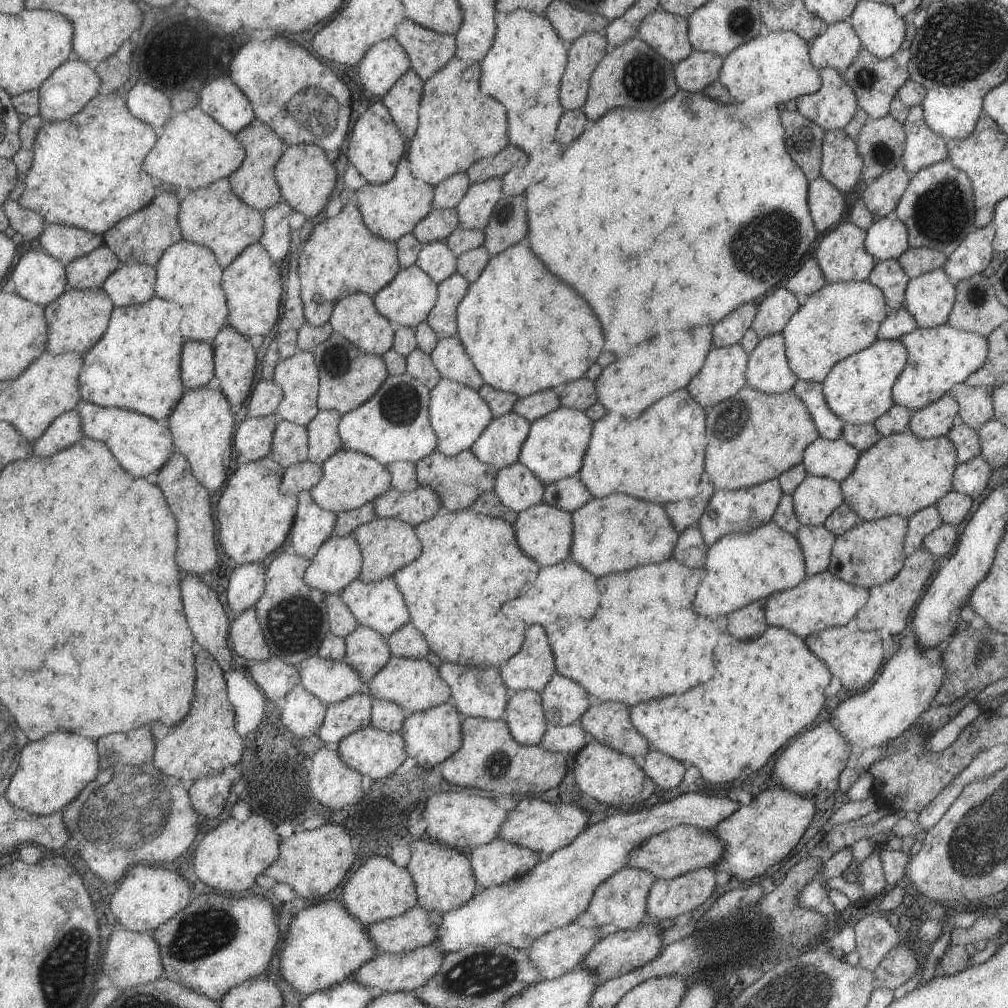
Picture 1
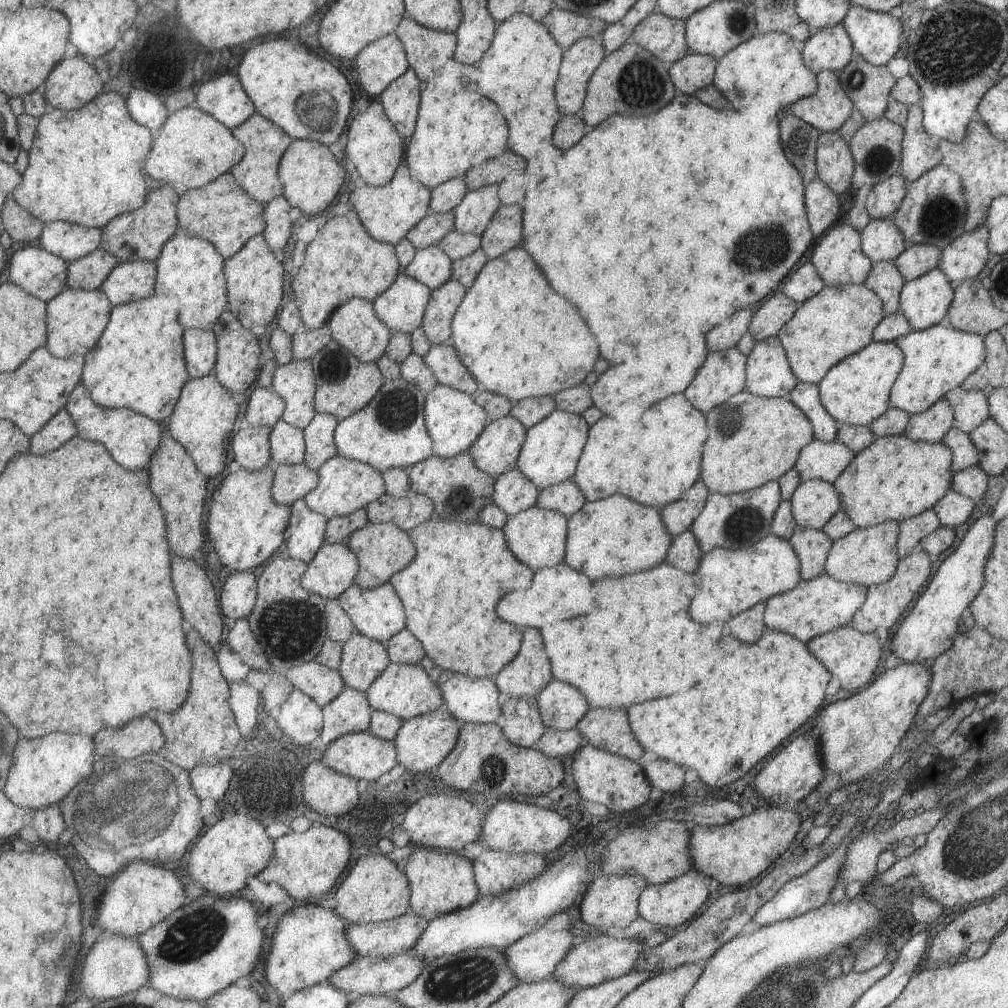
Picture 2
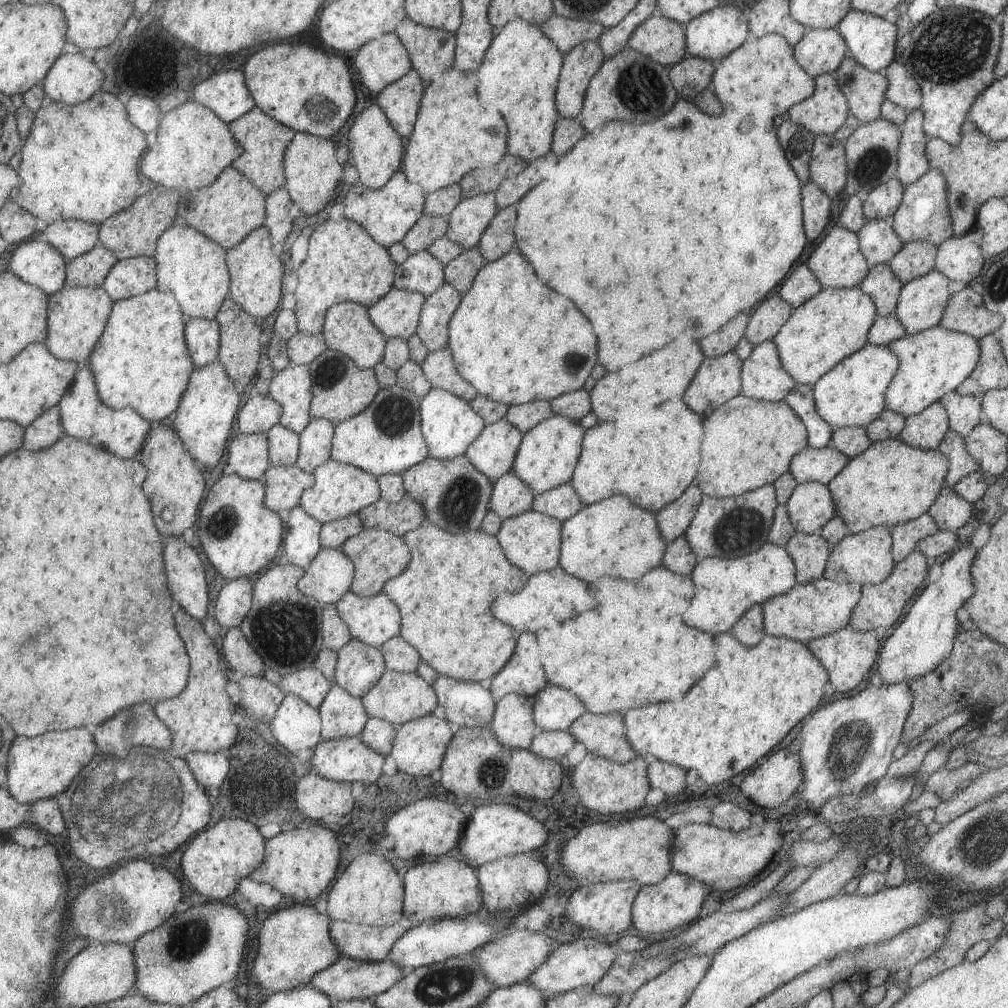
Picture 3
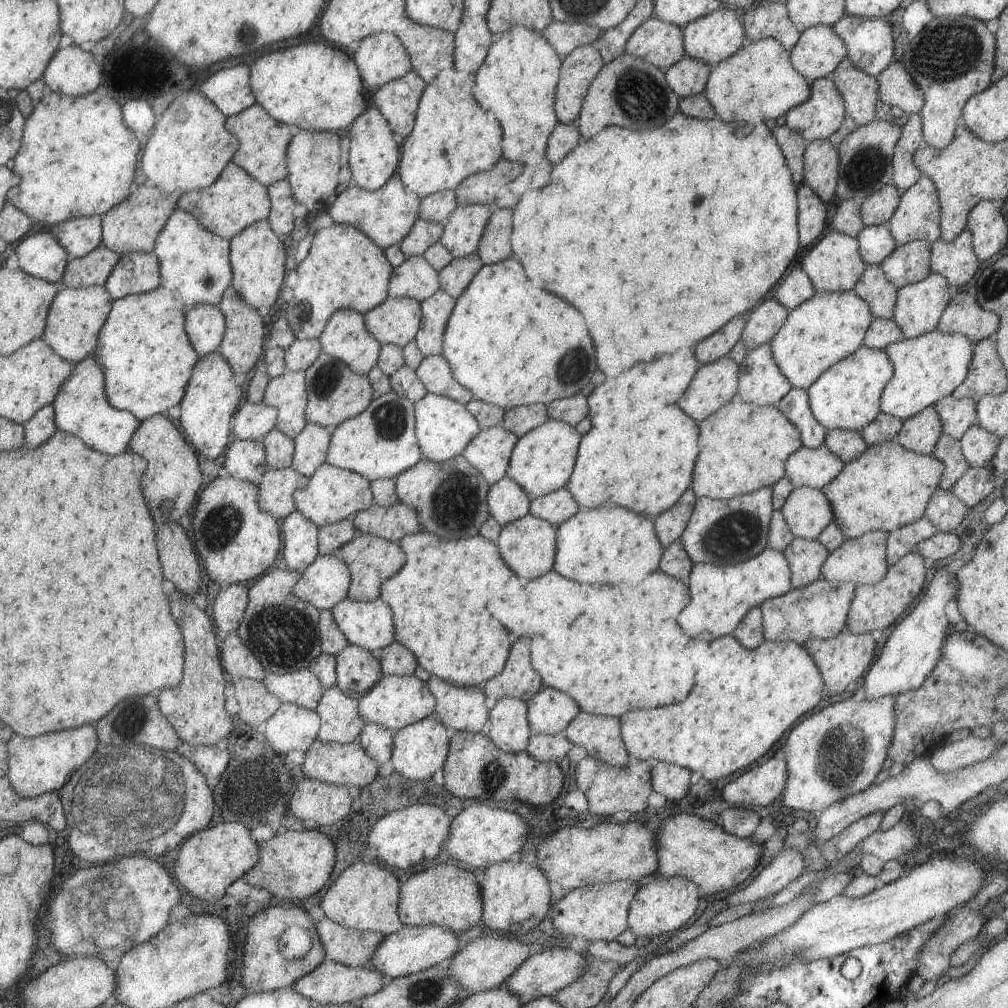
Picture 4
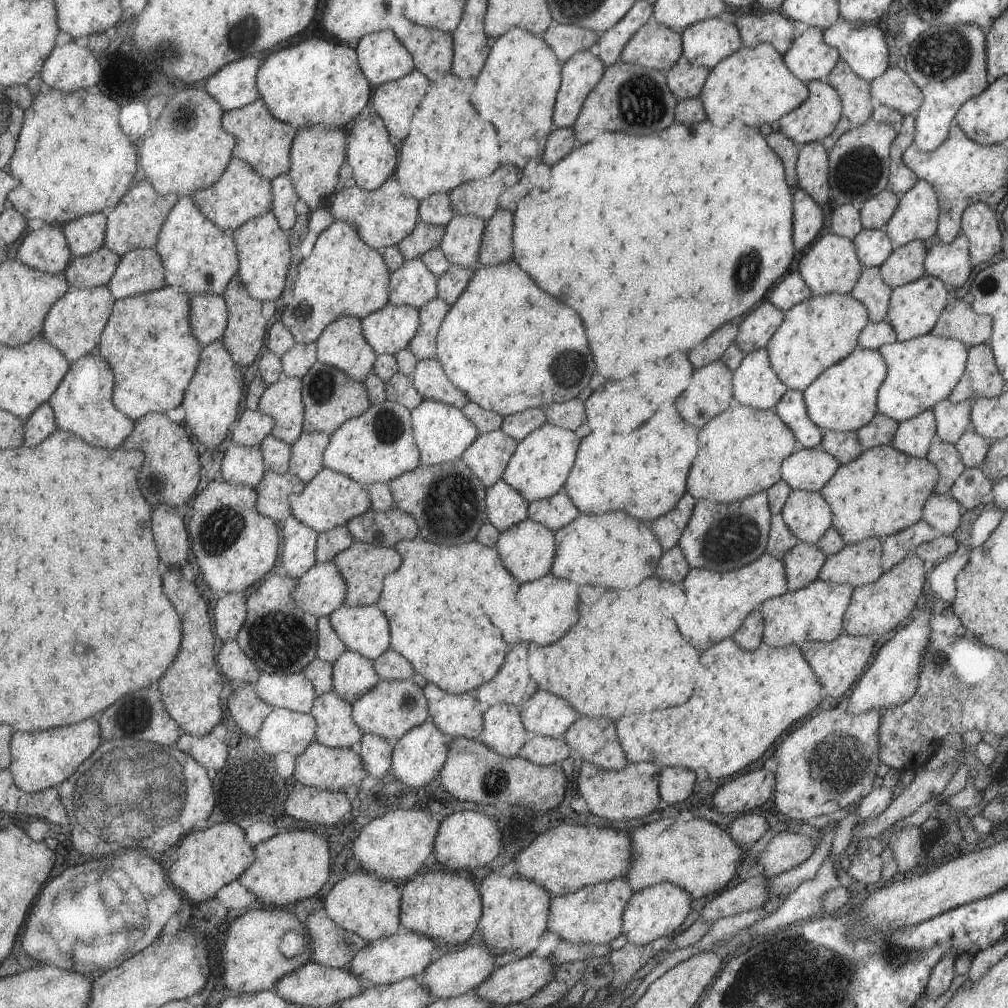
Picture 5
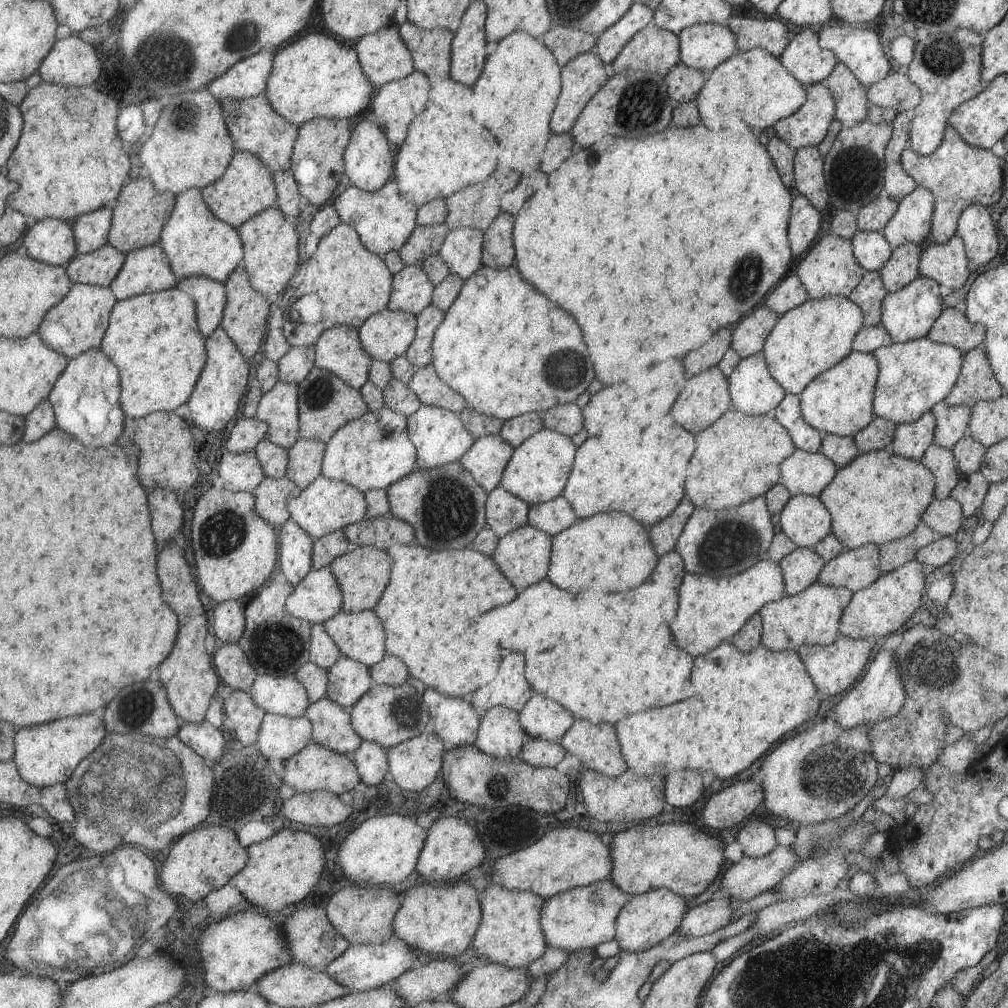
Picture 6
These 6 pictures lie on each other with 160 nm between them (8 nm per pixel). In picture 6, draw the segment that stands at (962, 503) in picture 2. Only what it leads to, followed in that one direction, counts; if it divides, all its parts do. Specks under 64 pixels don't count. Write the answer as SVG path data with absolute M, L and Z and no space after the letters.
M949 496L943 500L932 499L920 520L934 530L937 537L953 537L961 526L961 515L960 504Z

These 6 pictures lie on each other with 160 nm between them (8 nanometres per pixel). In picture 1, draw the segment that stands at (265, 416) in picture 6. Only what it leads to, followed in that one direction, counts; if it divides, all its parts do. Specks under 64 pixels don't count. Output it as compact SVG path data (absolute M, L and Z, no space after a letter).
M299 350L293 356L280 359L275 365L272 381L279 385L284 396L279 408L273 414L277 420L305 426L318 413L316 400L319 373L309 350Z

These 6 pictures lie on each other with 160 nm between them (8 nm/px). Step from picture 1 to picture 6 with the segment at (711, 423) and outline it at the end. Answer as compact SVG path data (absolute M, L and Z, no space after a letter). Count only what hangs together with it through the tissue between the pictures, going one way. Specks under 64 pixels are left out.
M733 408L727 409L713 426L695 434L697 442L686 468L684 494L694 507L712 511L739 506L764 495L780 479L778 464L796 449L787 431L770 414L749 416Z

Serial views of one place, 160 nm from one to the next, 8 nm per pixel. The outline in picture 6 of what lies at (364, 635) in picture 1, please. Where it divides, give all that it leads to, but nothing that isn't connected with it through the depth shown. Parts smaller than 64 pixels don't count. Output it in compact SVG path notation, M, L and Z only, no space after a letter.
M339 657L327 670L326 698L339 706L349 707L373 684L369 669L360 662Z

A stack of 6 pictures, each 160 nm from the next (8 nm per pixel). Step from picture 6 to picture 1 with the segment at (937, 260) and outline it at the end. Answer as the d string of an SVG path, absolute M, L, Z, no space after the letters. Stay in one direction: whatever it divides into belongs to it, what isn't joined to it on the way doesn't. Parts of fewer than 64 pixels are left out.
M992 222L967 234L961 239L958 248L946 255L942 266L945 274L953 282L980 274L991 260L993 237Z

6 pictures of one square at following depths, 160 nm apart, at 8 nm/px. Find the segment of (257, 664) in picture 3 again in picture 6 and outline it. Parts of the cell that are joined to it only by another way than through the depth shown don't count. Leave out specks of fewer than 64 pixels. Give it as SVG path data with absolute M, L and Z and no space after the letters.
M226 643L213 654L222 682L235 691L248 693L257 672L239 643Z

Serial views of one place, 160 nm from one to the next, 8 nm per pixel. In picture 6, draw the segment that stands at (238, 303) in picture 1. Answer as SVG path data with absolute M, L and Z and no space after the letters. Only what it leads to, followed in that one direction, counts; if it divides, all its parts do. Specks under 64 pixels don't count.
M269 207L248 218L239 228L244 245L241 266L248 271L249 284L266 297L279 297L279 292L287 288L289 278L297 268L297 232L289 224L289 219L276 207Z

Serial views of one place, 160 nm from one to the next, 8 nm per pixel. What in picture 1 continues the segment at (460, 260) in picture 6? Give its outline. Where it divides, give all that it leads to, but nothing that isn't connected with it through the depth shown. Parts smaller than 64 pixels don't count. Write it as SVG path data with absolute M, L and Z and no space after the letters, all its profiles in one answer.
M502 177L470 183L464 197L454 206L458 226L462 229L483 231L487 226L493 206L502 196Z

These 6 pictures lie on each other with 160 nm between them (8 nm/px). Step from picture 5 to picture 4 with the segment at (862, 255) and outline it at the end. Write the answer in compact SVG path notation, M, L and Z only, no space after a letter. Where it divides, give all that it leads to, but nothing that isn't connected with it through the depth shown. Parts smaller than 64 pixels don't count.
M886 225L863 227L856 239L859 254L866 265L879 265L896 247Z

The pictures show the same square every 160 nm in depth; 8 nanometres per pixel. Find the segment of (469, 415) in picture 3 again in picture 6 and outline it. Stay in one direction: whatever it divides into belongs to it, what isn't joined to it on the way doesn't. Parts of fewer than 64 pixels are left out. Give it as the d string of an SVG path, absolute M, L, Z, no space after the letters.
M421 405L413 414L406 416L406 421L408 437L415 447L416 463L419 469L432 469L457 461L466 450L469 450L475 440L461 424L458 414L441 407Z

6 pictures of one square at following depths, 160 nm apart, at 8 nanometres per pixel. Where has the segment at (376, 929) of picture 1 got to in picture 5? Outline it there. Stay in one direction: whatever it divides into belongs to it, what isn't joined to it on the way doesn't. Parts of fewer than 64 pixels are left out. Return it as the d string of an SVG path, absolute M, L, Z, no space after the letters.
M325 909L317 910L306 916L304 925L308 930L307 946L311 949L308 960L312 963L317 963L326 967L348 970L349 961L354 957L354 954L368 942L360 936L349 931L344 931L339 928L327 916Z

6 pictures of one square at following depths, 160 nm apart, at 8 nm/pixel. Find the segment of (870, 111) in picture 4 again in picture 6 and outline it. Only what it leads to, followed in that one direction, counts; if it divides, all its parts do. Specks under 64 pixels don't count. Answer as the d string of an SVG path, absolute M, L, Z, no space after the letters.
M842 62L835 63L823 84L834 100L834 118L843 127L855 126L866 119L869 104L866 89Z

